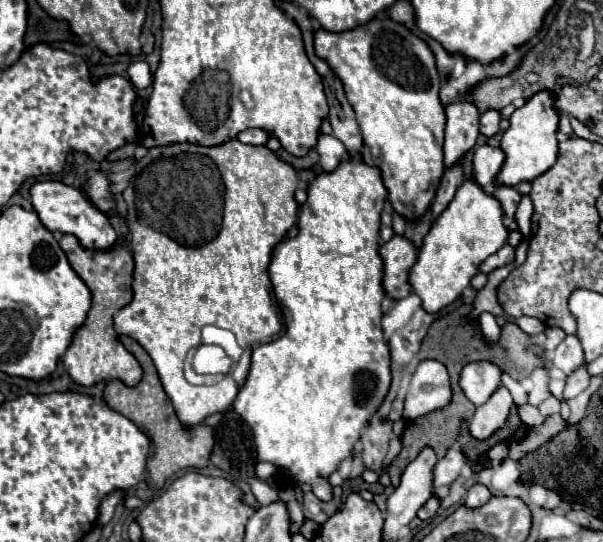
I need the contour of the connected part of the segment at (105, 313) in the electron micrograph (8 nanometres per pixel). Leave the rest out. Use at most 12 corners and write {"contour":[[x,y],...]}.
{"contour":[[62,235],[92,309],[64,353],[78,385],[120,379],[142,367],[118,341],[114,314],[132,301],[134,261],[120,243],[84,249]]}

